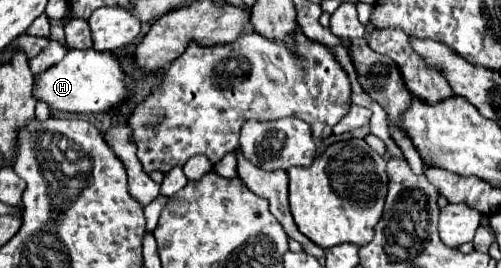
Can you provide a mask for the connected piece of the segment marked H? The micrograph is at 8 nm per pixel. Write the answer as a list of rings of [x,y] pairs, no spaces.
[[[69,50],[61,62],[35,76],[35,98],[45,102],[51,110],[57,112],[73,112],[73,114],[97,114],[107,112],[119,106],[133,88],[133,80],[129,80],[119,60],[109,52],[89,50]]]

